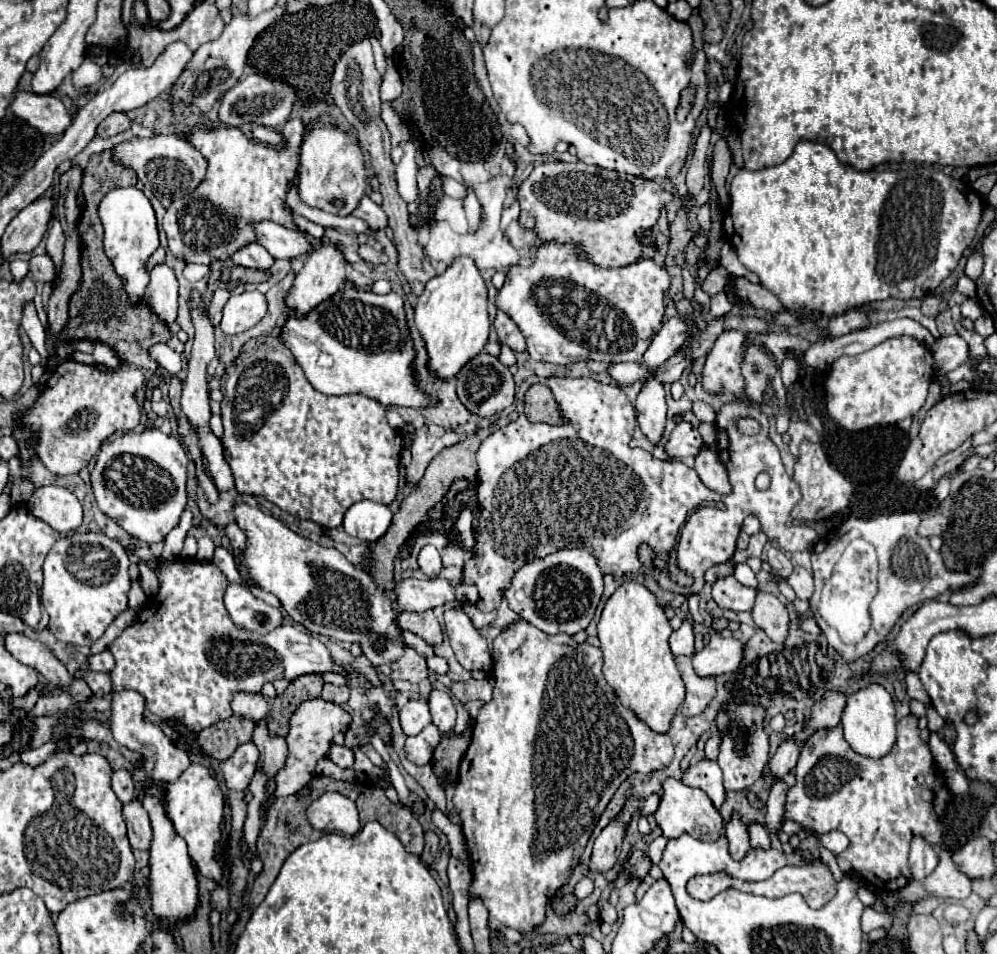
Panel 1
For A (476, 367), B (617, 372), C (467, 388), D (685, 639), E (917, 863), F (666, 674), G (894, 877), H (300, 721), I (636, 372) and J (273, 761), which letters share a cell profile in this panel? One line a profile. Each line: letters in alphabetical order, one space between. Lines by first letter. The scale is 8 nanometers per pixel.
A C
B I
D
E
F
G
H
J

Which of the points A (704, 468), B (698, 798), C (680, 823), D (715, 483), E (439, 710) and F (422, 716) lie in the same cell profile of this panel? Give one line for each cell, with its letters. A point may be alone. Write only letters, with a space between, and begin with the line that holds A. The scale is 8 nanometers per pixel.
A D
B C
E
F

